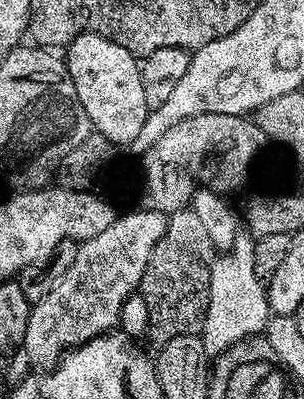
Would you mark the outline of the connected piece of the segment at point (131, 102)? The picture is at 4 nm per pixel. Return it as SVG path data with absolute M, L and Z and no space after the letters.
M77 34L65 47L64 61L68 76L72 76L72 84L76 84L76 96L84 112L88 112L91 127L115 147L133 144L140 128L144 128L148 113L136 55L99 34Z

